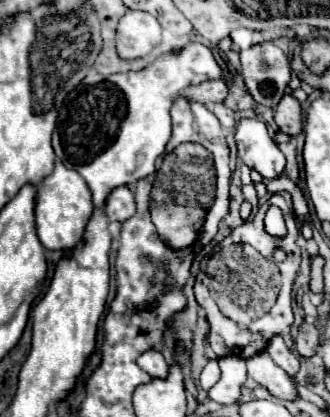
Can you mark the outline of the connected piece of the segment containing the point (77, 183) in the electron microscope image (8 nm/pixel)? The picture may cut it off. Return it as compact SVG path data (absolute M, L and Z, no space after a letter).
M60 160L54 166L54 172L38 184L38 198L36 198L36 228L38 238L46 250L72 250L72 246L80 246L84 242L84 226L88 218L92 218L92 192L84 178L78 172L68 170Z

